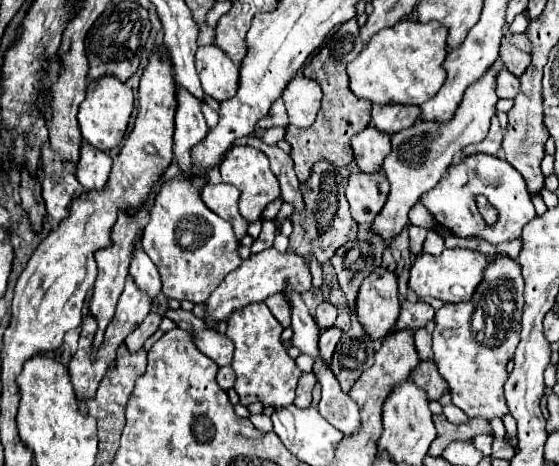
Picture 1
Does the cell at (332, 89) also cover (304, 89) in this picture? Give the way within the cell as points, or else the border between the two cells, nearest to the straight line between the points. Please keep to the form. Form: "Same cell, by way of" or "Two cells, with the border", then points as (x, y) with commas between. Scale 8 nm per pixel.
Two cells, with the border (288, 126), (301, 129), (309, 128), (315, 122), (317, 113), (321, 108), (321, 86), (301, 73)

